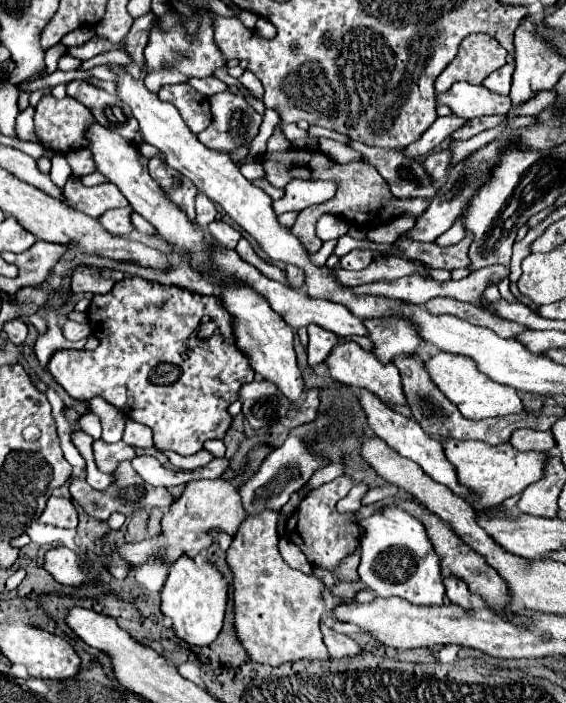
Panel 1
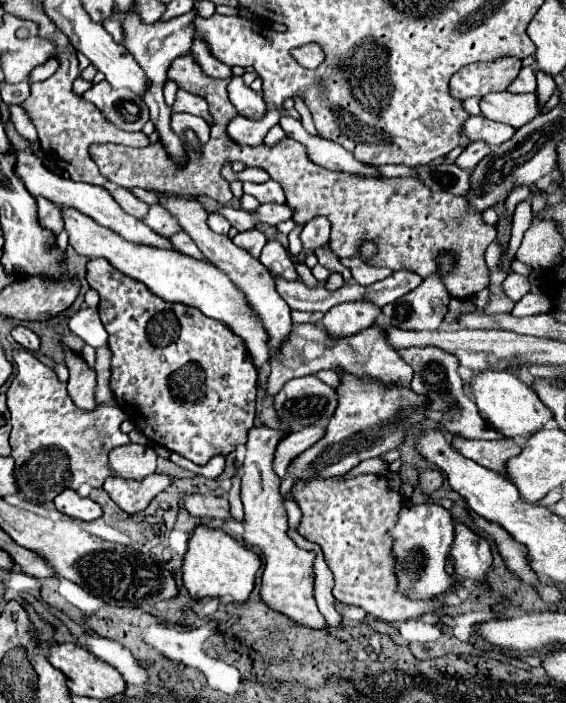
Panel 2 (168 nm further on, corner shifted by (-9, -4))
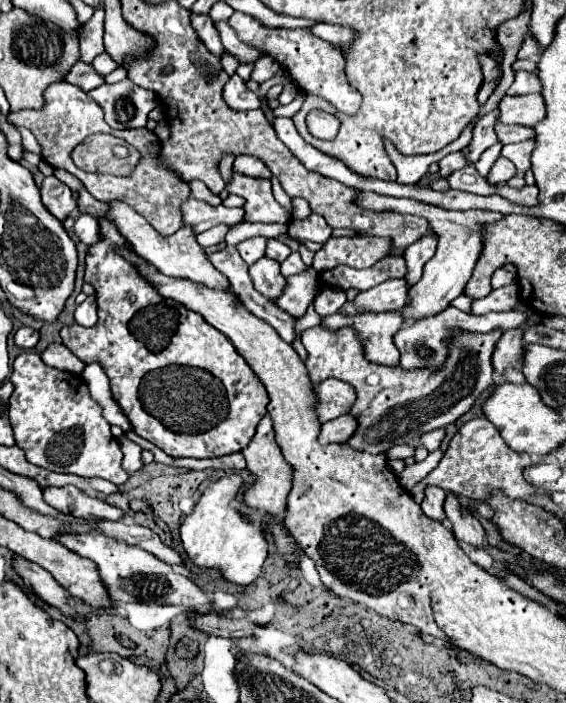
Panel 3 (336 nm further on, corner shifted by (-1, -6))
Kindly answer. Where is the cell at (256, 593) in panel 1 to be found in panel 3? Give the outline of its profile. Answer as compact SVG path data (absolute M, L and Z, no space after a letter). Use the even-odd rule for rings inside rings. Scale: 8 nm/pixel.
M265 415L259 425L257 431L251 439L251 443L241 451L245 455L247 461L247 471L253 477L253 483L249 483L243 491L243 503L251 509L261 509L269 515L283 515L285 511L285 497L291 489L291 467L285 463L275 439L273 439L273 423L271 417Z

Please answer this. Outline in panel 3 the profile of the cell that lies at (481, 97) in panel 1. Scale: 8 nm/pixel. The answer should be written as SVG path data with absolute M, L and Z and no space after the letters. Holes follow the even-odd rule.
M539 93L509 97L499 101L499 121L505 125L535 127L545 117L545 101Z

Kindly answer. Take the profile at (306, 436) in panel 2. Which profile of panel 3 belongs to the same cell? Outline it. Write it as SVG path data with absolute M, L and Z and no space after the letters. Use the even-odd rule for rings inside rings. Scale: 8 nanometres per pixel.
M341 415L337 419L331 419L327 423L321 423L319 429L319 443L343 443L351 437L355 431L355 417Z

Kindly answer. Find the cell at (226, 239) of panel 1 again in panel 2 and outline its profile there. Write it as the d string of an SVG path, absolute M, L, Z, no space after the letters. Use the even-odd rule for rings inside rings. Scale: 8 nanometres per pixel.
M253 229L253 231L237 233L237 235L233 237L233 243L235 243L237 247L243 247L245 251L249 251L253 257L259 257L261 251L263 251L263 247L265 247L265 243L267 243L267 237L265 237L261 231Z

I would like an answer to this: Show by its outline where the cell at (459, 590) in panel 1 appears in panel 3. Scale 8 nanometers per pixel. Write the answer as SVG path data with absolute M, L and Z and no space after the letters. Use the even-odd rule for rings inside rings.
M453 495L445 499L445 515L457 541L465 541L475 549L485 547L485 531L481 523L467 509L463 509Z

